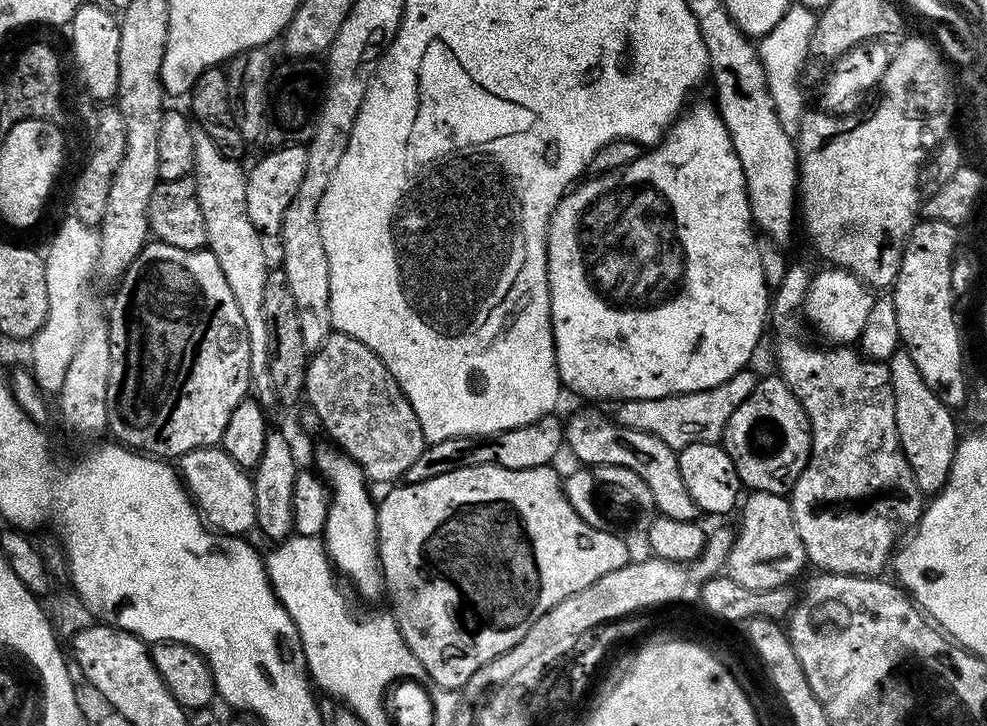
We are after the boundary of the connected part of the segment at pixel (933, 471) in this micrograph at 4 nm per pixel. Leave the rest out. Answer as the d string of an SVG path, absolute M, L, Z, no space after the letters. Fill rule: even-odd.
M898 350L886 363L890 386L894 390L894 422L898 426L902 454L921 493L933 495L948 481L950 466L954 462L958 435L956 420L952 417L955 416L953 409L947 408L934 394L934 390L922 382L922 374L918 374L918 366L914 366L914 358L910 358L908 352Z

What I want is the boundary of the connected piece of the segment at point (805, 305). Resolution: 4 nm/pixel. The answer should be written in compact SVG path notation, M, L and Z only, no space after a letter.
M824 266L824 269L813 275L812 281L802 301L802 313L816 327L820 336L825 336L832 346L852 346L859 341L866 317L870 314L870 306L874 292L864 281L845 268Z

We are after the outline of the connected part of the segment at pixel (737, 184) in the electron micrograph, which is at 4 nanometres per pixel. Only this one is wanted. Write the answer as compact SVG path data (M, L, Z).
M715 103L696 104L691 108L692 105L668 129L664 139L659 144L649 147L634 162L630 162L624 168L619 168L613 172L593 175L591 177L593 180L585 179L583 182L577 183L569 191L568 195L563 197L560 207L557 208L557 212L553 216L548 231L548 289L550 290L550 314L548 317L552 319L552 337L556 347L556 369L560 375L561 385L567 391L569 388L570 391L577 392L578 395L585 396L588 400L612 400L611 402L619 402L622 400L637 400L638 398L666 398L667 396L682 394L683 392L697 392L698 390L710 390L714 386L722 386L722 382L734 378L734 374L745 371L751 365L748 363L751 362L752 355L755 354L756 347L760 344L760 335L764 332L764 323L770 320L770 289L766 278L762 274L760 244L758 239L756 240L755 234L752 233L752 228L754 229L752 201L748 198L746 178L742 174L742 162L738 162L738 154L734 150L732 135L726 130L724 119L720 116Z

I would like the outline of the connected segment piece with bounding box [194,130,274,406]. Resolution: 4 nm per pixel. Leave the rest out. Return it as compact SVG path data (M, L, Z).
M199 130L194 134L194 162L196 193L202 202L202 212L206 218L206 247L214 254L214 258L218 258L218 266L222 266L222 275L246 322L252 371L250 384L260 403L268 406L273 403L274 397L268 373L268 335L266 318L262 318L262 294L266 290L270 265L268 256L264 253L265 237L252 221L252 214L248 210L248 178L245 169L240 169L241 165L237 161L226 158L226 154L222 154L222 150L218 150L214 142L210 142L210 134Z

